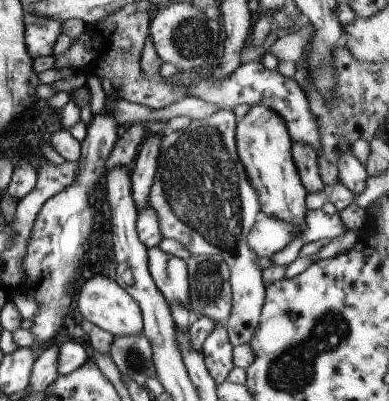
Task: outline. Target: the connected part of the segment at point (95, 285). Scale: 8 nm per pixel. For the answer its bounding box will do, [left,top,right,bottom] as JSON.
[76,275,143,337]

